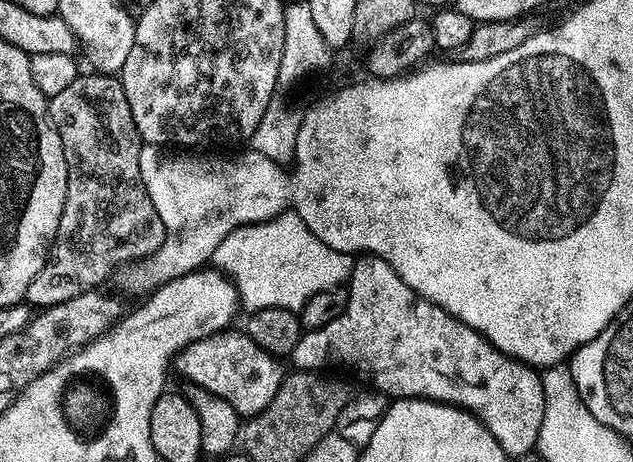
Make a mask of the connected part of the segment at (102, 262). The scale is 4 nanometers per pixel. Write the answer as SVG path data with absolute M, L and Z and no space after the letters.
M80 73L73 85L50 96L49 110L51 121L61 137L67 162L67 196L47 264L43 266L41 273L37 273L37 277L33 277L27 290L26 302L35 309L61 305L61 301L73 301L73 297L81 293L102 288L102 283L122 255L139 250L143 255L151 255L167 236L164 216L159 216L159 211L155 208L156 200L141 181L141 140L135 134L133 113L129 113L129 100L125 98L122 78L102 73Z

